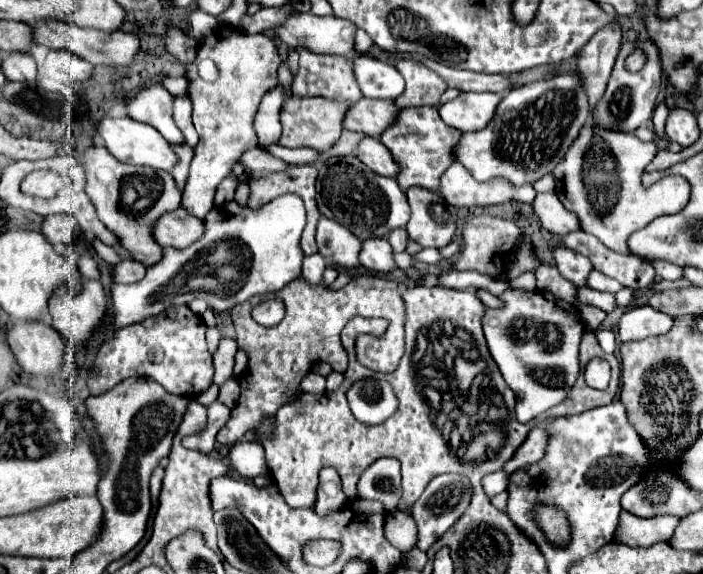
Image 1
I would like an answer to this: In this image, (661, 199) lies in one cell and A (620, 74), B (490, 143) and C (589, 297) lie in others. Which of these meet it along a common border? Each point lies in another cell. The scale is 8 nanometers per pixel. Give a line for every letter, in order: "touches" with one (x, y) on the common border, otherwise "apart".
A: touches (611, 128)
B: touches (569, 145)
C: apart

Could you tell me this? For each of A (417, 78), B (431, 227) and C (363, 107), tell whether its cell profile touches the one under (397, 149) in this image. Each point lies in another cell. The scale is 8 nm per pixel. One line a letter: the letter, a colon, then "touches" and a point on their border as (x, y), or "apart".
A: touches (420, 105)
B: touches (422, 188)
C: touches (392, 125)

